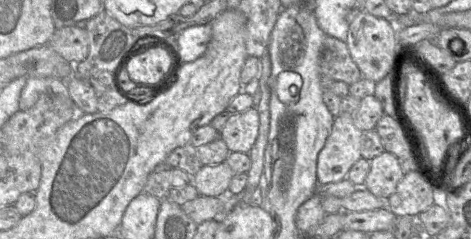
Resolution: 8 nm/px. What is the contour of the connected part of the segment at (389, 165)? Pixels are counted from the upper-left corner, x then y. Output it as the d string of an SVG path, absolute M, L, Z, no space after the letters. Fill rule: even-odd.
M384 151L370 161L370 171L363 187L376 197L387 200L402 177L402 162L394 154Z

